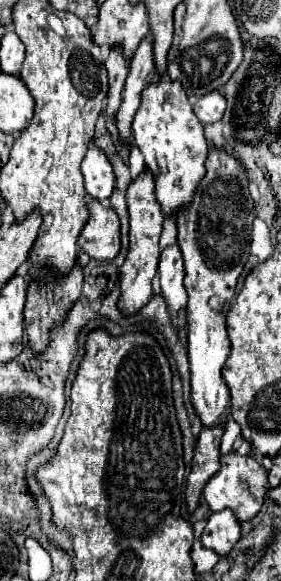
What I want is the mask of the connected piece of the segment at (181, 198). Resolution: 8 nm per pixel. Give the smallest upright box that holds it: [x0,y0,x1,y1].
[133,77,209,217]

